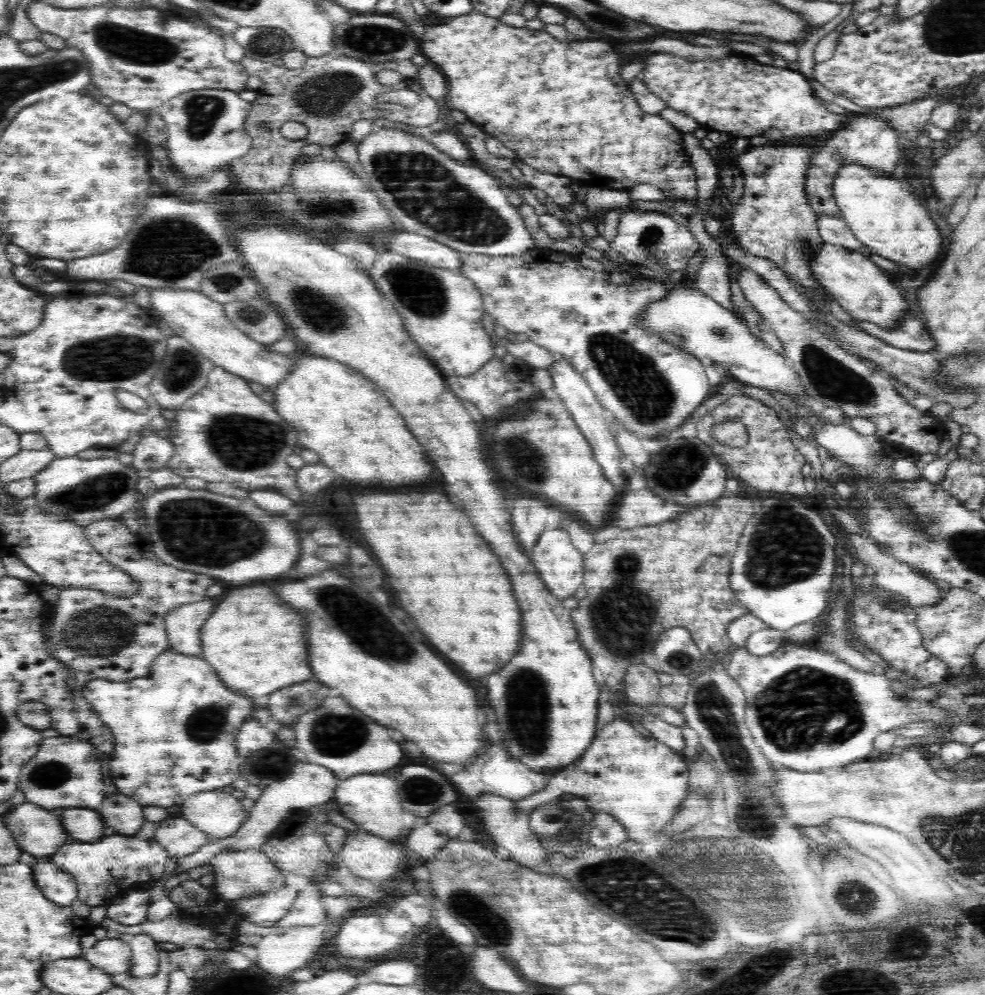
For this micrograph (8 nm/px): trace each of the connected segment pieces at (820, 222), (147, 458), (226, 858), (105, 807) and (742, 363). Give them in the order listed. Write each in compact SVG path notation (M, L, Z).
M824 215L817 217L817 229L824 243L858 251L863 244L856 238L843 217Z
M150 434L142 437L131 452L136 470L156 470L168 466L175 448L164 434Z
M259 849L223 850L209 862L216 878L216 892L220 898L236 904L245 900L250 893L270 893L281 889L284 875L280 869Z
M112 794L102 802L96 812L102 814L104 825L112 826L120 834L134 834L145 824L143 816L143 806L122 796L122 794Z
M680 286L664 300L651 303L636 319L647 332L662 336L663 340L684 349L690 355L702 360L710 358L716 364L724 364L740 382L766 388L768 392L782 390L790 398L794 398L794 394L800 394L804 398L805 387L801 385L801 379L794 369L784 362L784 358L772 352L767 344L758 342L758 338L752 336L746 324L742 324L734 314L726 312L723 306L702 294L698 288L686 290L684 286Z

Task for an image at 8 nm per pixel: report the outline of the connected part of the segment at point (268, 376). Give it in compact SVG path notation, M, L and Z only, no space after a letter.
M164 288L150 290L150 305L152 311L165 321L174 331L174 335L184 338L200 354L211 360L215 366L228 372L240 375L248 381L259 382L262 385L278 386L292 373L298 355L272 353L266 349L266 344L258 343L244 335L238 327L234 327L225 314L221 303L210 299L201 291Z

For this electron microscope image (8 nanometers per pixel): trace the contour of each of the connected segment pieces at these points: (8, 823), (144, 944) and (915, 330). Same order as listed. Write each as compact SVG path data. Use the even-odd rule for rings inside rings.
M27 800L1 819L19 848L39 859L49 859L70 839L60 817Z
M134 934L128 943L132 951L134 964L125 976L131 978L144 978L144 976L154 976L158 974L157 942L152 940L147 934Z
M853 318L854 327L868 335L874 336L899 349L918 352L932 352L933 340L928 335L926 323L923 318L906 319L904 326L898 326L898 330L884 330L868 321L859 321Z

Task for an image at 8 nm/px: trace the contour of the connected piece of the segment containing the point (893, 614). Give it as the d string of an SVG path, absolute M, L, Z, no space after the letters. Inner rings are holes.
M856 592L854 604L852 604L854 606L854 622L856 622L858 636L862 636L866 646L872 648L874 652L878 652L896 670L904 670L906 674L916 676L922 688L926 688L924 684L928 684L928 682L935 683L940 682L940 680L947 680L946 663L940 661L922 647L920 631L916 627L914 608L886 610L886 608L880 608L882 603L883 601L874 604L870 594L862 596L862 594Z

